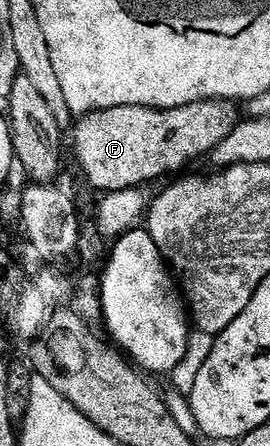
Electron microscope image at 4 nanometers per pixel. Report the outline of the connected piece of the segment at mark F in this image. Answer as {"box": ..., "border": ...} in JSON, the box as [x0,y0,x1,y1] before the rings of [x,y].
{"box":[72,98,238,194],"border":[[[207,98],[204,102],[191,102],[178,108],[156,110],[152,106],[115,106],[105,110],[91,110],[77,117],[72,130],[72,154],[84,173],[84,178],[99,192],[113,194],[119,190],[134,190],[147,187],[147,182],[164,178],[167,174],[179,175],[199,158],[207,159],[222,140],[235,129],[238,115],[237,103],[223,98]]]}

